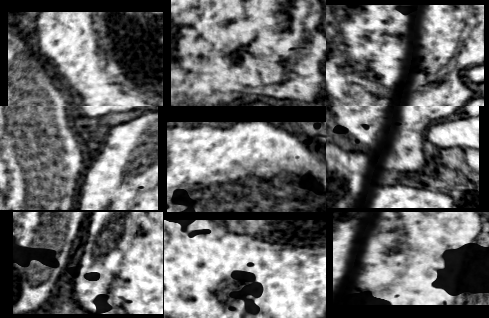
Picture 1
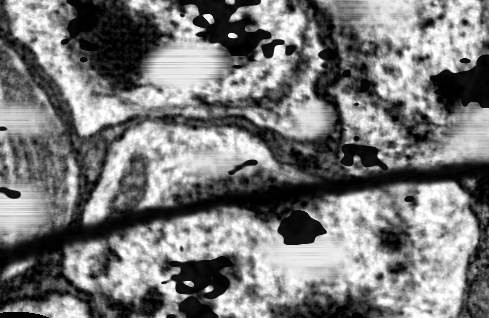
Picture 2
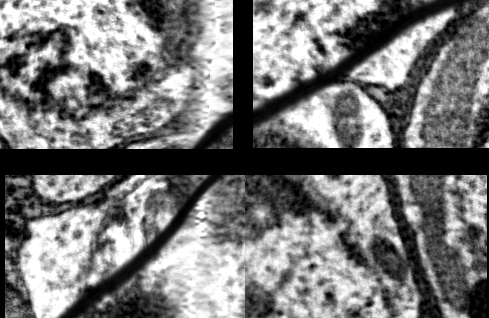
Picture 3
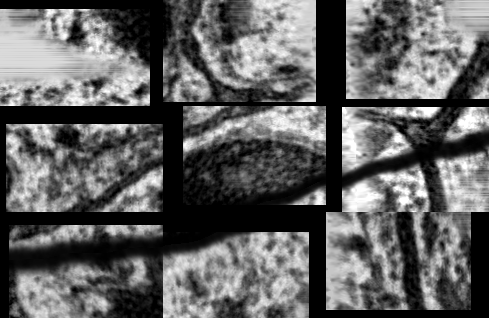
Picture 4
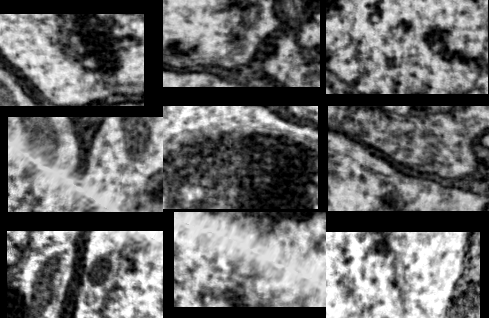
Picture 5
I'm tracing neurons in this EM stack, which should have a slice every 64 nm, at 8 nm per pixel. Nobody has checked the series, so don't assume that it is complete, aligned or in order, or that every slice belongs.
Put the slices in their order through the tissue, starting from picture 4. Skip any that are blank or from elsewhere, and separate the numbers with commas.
4, 5, 3, 1, 2

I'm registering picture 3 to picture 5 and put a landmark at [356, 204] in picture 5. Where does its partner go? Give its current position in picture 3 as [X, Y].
[140, 225]

